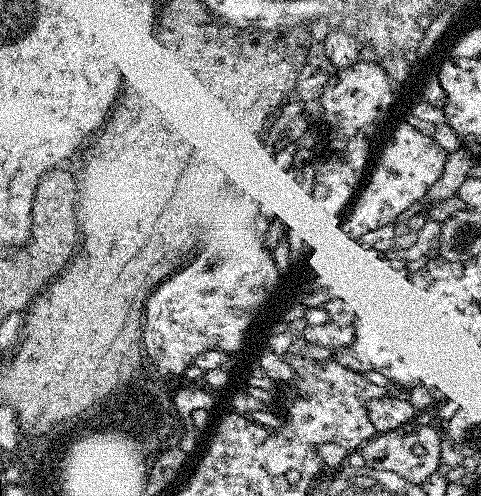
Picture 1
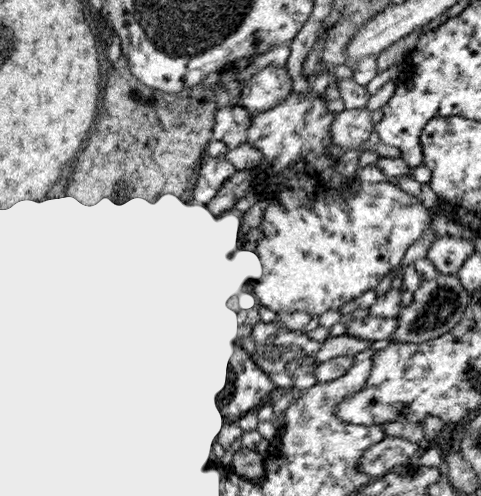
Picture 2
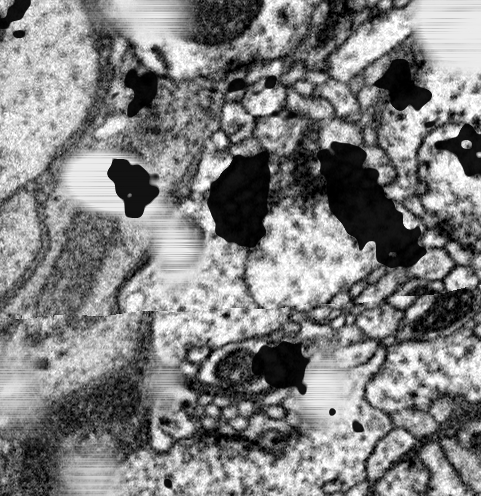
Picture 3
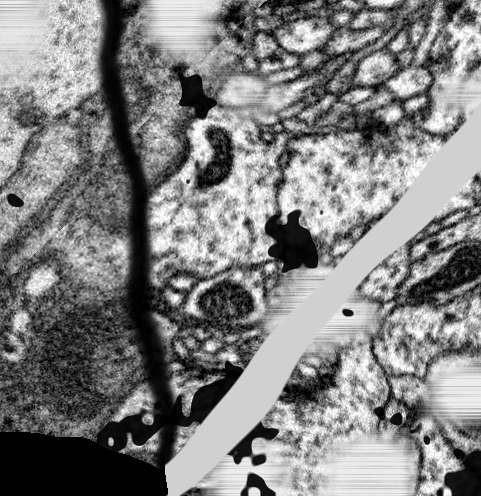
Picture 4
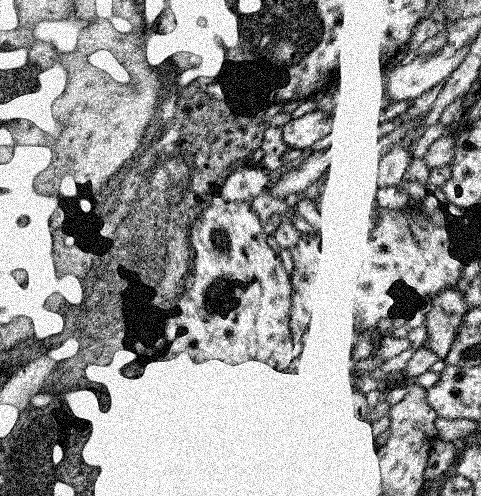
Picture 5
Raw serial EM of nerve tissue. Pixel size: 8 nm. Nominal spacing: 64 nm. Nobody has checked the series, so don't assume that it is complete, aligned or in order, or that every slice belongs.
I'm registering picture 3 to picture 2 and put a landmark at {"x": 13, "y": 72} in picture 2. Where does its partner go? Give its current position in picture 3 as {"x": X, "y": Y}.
{"x": 8, "y": 54}

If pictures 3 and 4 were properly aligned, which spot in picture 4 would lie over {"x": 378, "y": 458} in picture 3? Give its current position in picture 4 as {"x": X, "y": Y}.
{"x": 388, "y": 428}

